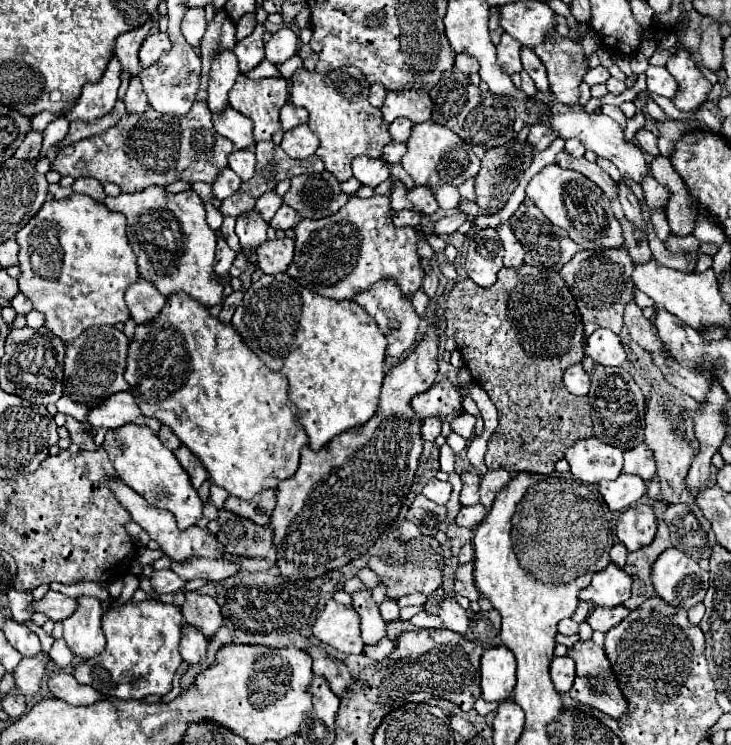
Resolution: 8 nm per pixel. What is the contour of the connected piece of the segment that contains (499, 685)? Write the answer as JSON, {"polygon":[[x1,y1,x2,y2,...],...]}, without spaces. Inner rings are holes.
{"polygon":[[505,647,487,649,481,657,481,691,485,701,505,701,515,687,517,663,513,653]]}

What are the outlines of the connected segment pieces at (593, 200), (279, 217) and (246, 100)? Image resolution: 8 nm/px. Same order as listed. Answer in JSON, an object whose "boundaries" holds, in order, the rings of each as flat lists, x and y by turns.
{"boundaries":[[[547,165,527,185,527,197,535,201,535,205,553,225,563,227,583,249,607,249,623,245,621,225,611,211,611,203,607,203,603,199,603,191,581,173]],[[283,203,283,207,277,211,277,215,271,219,271,227,275,227,275,229,291,229,291,227,295,227,295,211,289,207,289,205,285,205]],[[239,75,233,89,229,91,229,105,253,121,253,125,255,125,253,127,255,141,269,141,273,133,281,131,279,109,285,103,287,103,287,81,283,77,253,81,253,79,245,77,245,75]]]}

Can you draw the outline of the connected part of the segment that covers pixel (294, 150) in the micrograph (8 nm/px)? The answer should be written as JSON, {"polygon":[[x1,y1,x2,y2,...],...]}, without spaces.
{"polygon":[[305,123,297,125,295,129,285,131,283,141,281,141,281,149,293,159,307,159,309,155,317,151,317,147,319,147,319,139]]}

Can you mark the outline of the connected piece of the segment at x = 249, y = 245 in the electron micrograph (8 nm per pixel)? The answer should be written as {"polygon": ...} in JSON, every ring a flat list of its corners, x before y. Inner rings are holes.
{"polygon":[[251,211,249,215,243,215,243,219,251,219,251,221,237,221,237,235,239,235,239,241,241,241,241,247,247,251,255,251,261,243,267,241,267,223,255,213]]}

